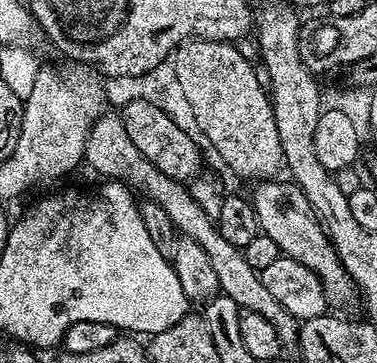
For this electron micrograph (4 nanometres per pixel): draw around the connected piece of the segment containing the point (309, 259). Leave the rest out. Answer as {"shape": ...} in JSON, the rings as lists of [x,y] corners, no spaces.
{"shape":[[[268,179],[254,186],[255,194],[251,197],[252,203],[255,204],[253,216],[259,220],[262,236],[273,239],[282,256],[297,259],[302,265],[309,267],[309,271],[313,271],[313,275],[317,275],[317,279],[323,285],[328,306],[335,311],[345,311],[341,309],[349,308],[355,297],[357,301],[355,282],[345,271],[333,247],[331,236],[328,235],[320,214],[316,213],[309,199],[294,181],[279,180]]]}

